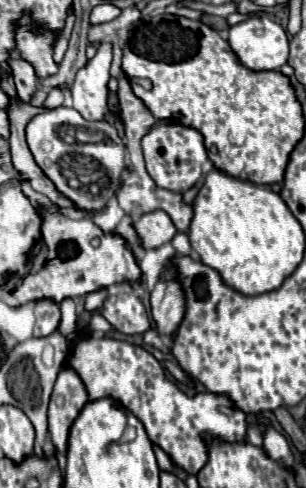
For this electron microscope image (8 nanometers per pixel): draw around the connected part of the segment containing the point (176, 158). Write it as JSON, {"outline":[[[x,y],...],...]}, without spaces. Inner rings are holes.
{"outline":[[[162,120],[152,128],[152,132],[148,132],[142,138],[142,150],[146,170],[160,188],[172,192],[186,192],[203,178],[202,169],[204,163],[208,161],[208,152],[204,146],[203,136],[198,130],[172,124],[170,120]]]}

